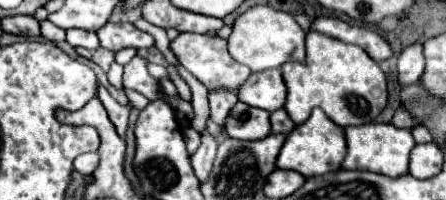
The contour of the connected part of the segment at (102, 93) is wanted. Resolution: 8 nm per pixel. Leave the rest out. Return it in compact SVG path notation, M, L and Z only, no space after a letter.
M101 85L99 87L99 95L97 95L99 99L101 99L101 103L103 103L103 107L107 109L107 113L109 113L109 119L111 119L111 123L115 125L115 129L117 129L117 133L121 135L121 137L125 137L125 129L127 129L127 117L129 117L129 109L127 107L123 107L123 105L119 105L111 95L109 95L109 91Z

